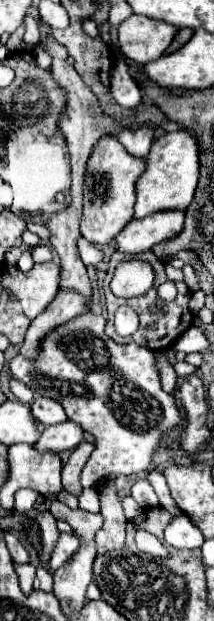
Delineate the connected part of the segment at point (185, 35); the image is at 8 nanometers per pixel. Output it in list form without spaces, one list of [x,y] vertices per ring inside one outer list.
[[[188,28],[178,30],[176,36],[174,36],[174,40],[172,40],[172,44],[166,48],[166,54],[172,54],[172,52],[176,52],[178,48],[182,48],[182,46],[192,38],[192,34],[194,34],[194,30],[188,30]]]

